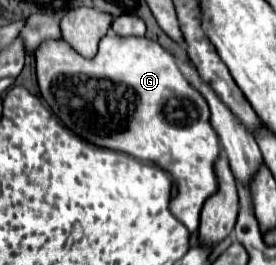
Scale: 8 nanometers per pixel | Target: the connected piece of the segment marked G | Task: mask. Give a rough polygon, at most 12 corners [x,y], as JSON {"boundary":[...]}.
{"boundary":[[154,40],[36,50],[46,104],[94,146],[174,178],[198,230],[218,188],[204,96]]}

